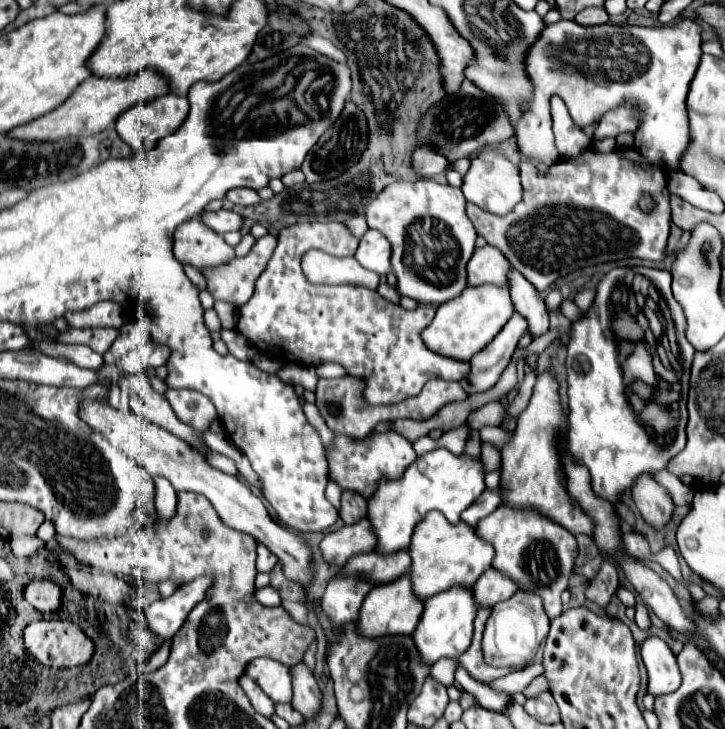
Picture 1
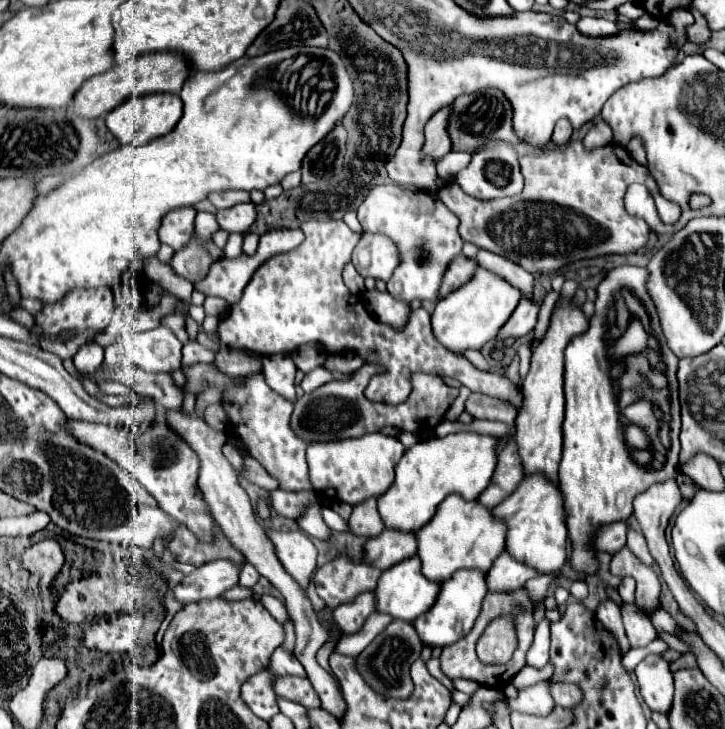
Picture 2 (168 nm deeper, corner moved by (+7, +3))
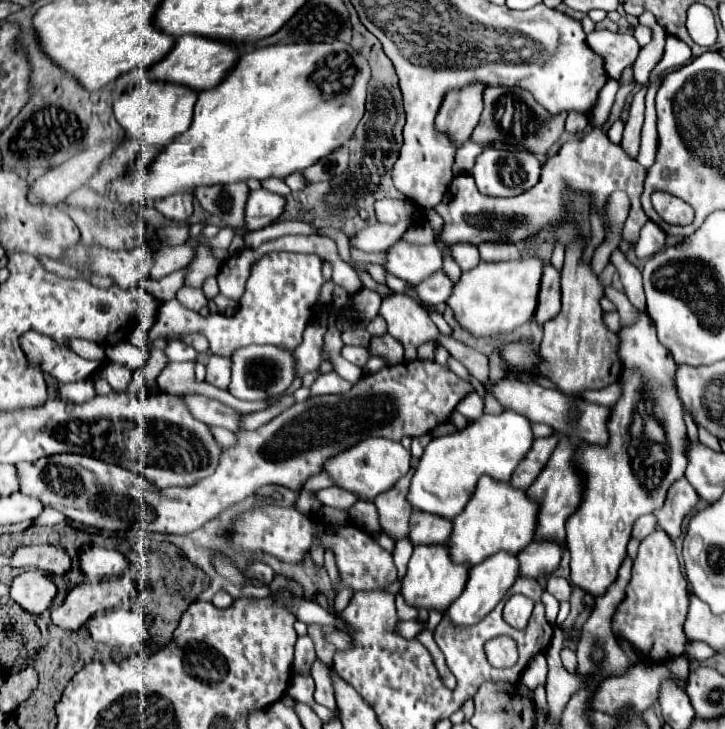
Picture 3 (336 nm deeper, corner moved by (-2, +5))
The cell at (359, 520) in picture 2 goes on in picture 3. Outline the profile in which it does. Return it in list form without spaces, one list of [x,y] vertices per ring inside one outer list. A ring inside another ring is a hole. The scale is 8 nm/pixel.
[[[411,467],[409,473],[403,475],[393,485],[393,489],[377,495],[373,501],[379,509],[379,521],[381,521],[383,533],[387,533],[393,539],[403,539],[409,535],[409,517],[413,513],[413,507],[407,501],[407,493],[409,493],[413,471],[415,469]]]

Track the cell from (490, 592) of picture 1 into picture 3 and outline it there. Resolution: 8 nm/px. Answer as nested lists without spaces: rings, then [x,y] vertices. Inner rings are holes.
[[[533,541],[517,555],[521,561],[521,575],[533,579],[551,575],[559,567],[563,551],[565,545],[557,541]]]

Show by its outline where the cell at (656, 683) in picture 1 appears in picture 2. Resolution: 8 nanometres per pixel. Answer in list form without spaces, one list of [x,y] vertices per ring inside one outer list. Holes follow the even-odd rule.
[[[646,655],[636,665],[634,671],[646,705],[652,711],[668,713],[672,705],[672,693],[674,693],[670,663],[662,655]]]

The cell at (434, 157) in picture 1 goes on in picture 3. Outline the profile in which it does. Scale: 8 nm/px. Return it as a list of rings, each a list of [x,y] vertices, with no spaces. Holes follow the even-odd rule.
[[[473,81],[463,89],[445,93],[435,119],[437,131],[447,133],[457,145],[463,145],[479,123],[483,111],[483,91],[485,85]]]

